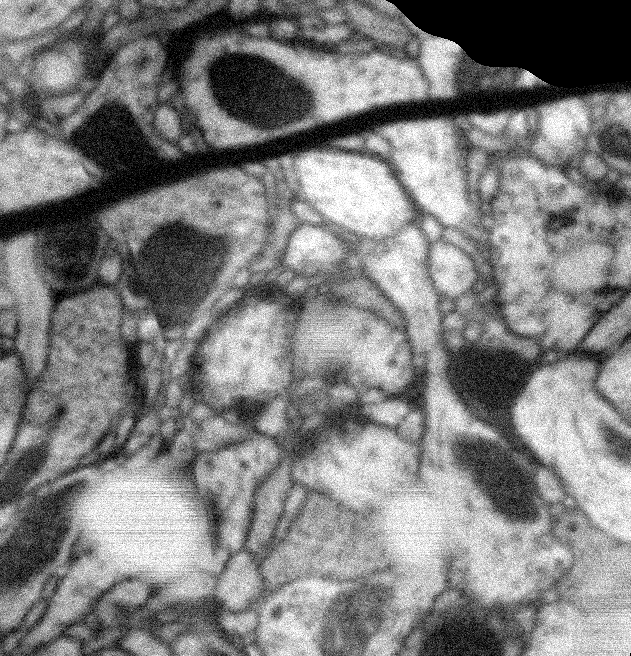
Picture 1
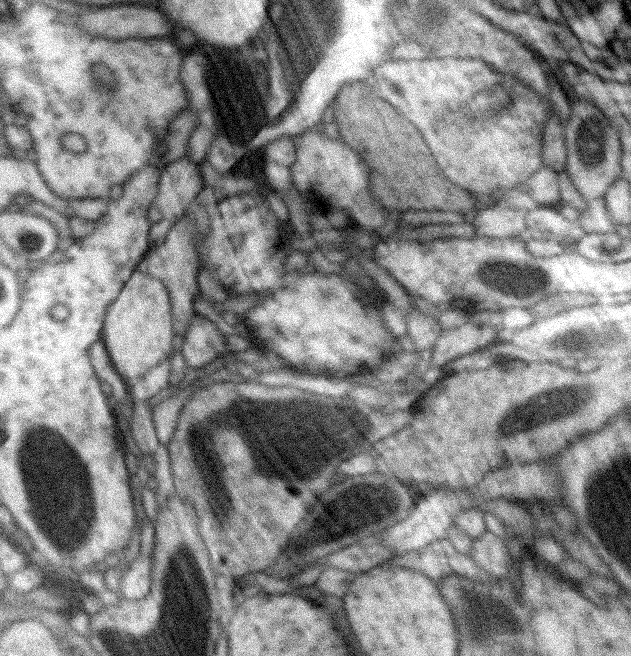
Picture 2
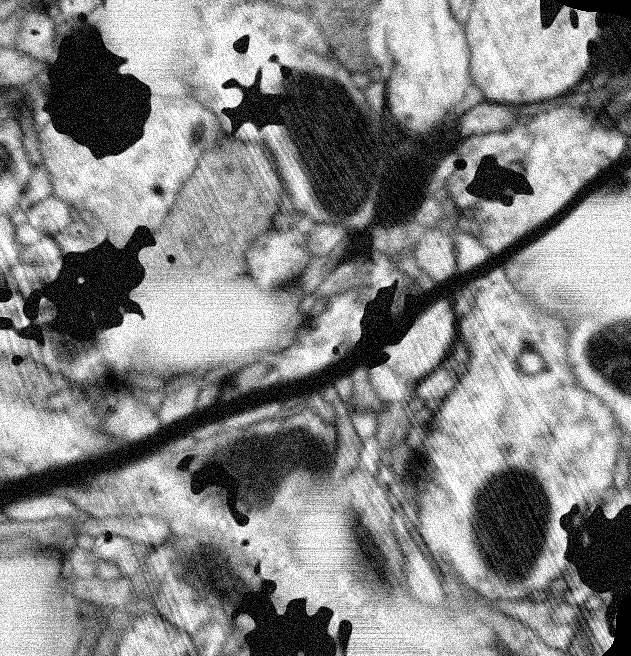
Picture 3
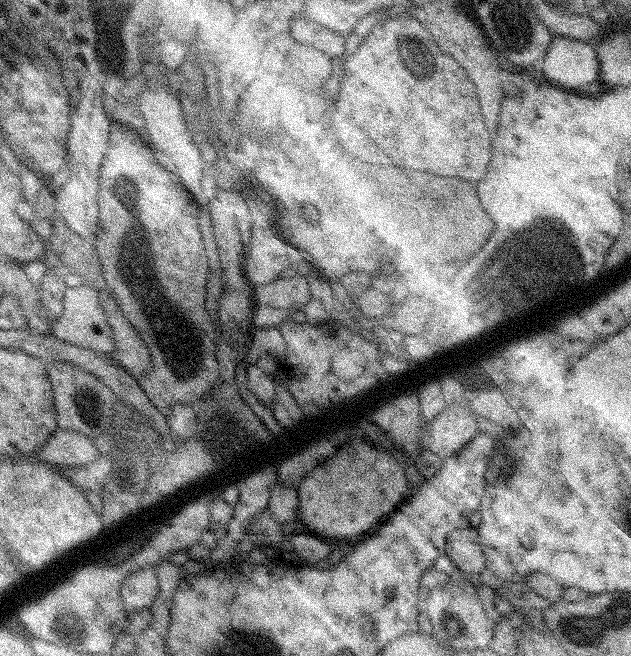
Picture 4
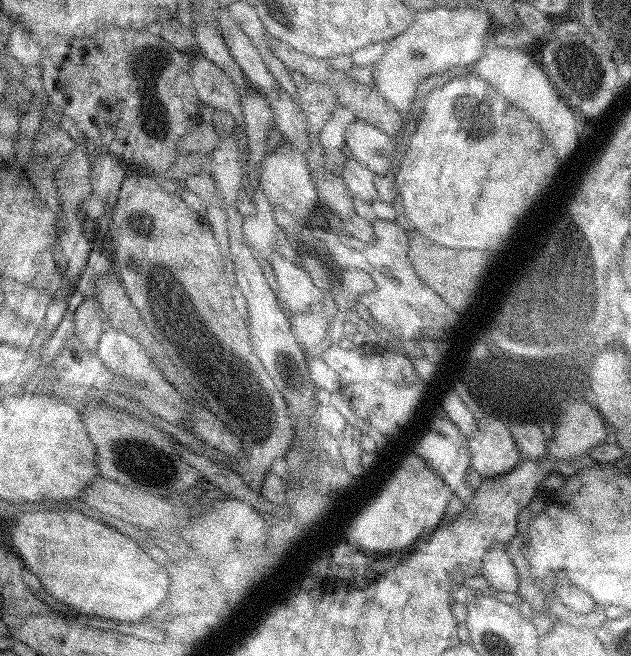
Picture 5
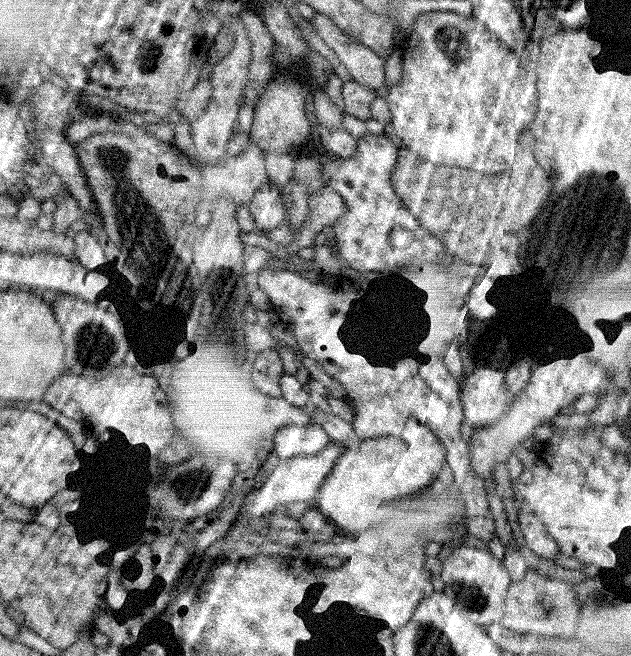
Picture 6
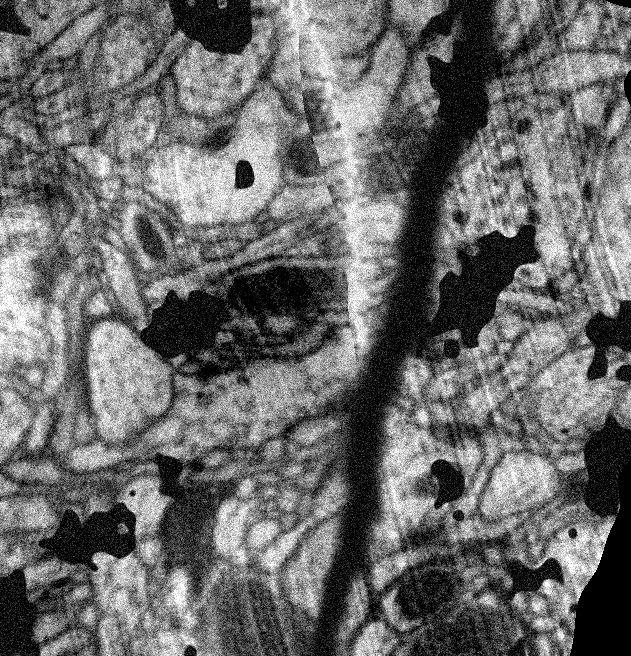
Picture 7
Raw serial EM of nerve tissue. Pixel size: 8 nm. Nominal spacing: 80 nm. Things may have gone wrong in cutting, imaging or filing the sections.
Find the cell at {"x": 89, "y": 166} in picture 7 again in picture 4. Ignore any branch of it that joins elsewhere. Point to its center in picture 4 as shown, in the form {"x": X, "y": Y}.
{"x": 142, "y": 593}

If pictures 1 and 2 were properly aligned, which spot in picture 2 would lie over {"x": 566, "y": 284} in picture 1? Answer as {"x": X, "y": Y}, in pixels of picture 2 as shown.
{"x": 113, "y": 98}

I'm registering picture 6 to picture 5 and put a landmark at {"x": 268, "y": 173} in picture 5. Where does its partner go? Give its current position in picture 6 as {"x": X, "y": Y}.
{"x": 263, "y": 102}

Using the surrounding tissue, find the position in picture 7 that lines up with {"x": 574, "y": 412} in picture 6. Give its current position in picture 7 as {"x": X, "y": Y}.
{"x": 87, "y": 598}

